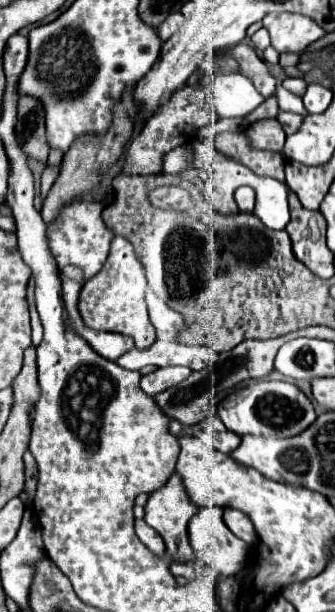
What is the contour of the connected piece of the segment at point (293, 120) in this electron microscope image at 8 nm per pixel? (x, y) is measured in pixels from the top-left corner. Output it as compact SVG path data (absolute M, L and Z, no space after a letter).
M280 111L277 120L280 122L280 125L284 127L286 135L292 135L292 133L296 133L296 131L300 129L300 123L304 121L304 117L299 114Z

